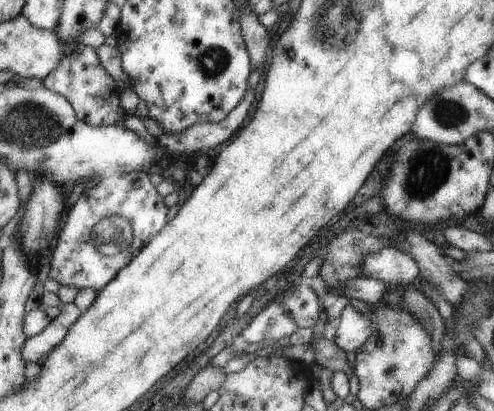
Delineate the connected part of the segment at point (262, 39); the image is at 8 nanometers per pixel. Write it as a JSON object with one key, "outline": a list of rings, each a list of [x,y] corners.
{"outline":[[[247,7],[239,11],[241,16],[241,31],[243,42],[246,43],[246,50],[250,57],[251,68],[262,66],[267,52],[268,36],[265,27],[257,21],[256,14],[253,14]]]}

